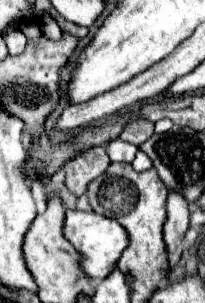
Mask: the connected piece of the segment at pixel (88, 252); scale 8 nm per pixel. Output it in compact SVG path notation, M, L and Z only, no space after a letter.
M66 210L64 220L64 238L80 252L80 268L86 276L102 280L102 276L108 276L108 270L112 270L112 264L118 262L120 252L128 246L128 234L124 228L112 220L104 218L96 212L80 212L80 210Z

